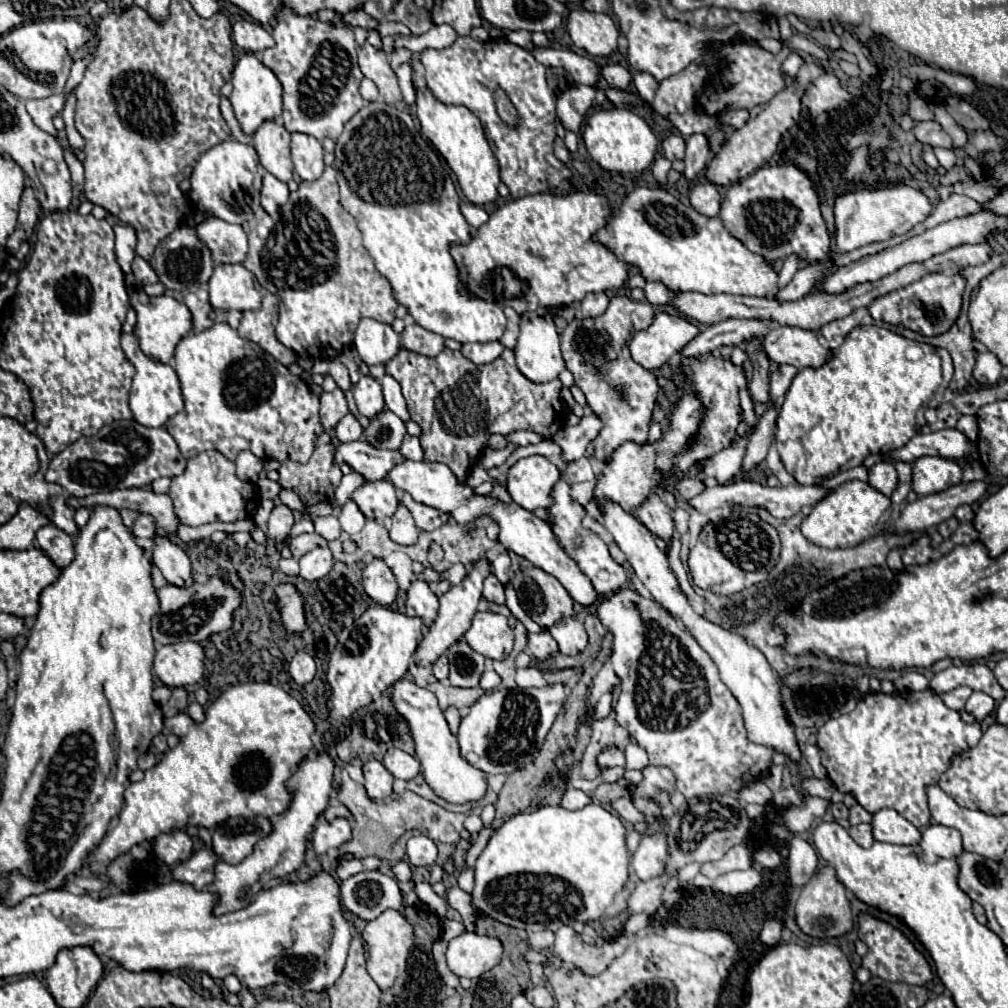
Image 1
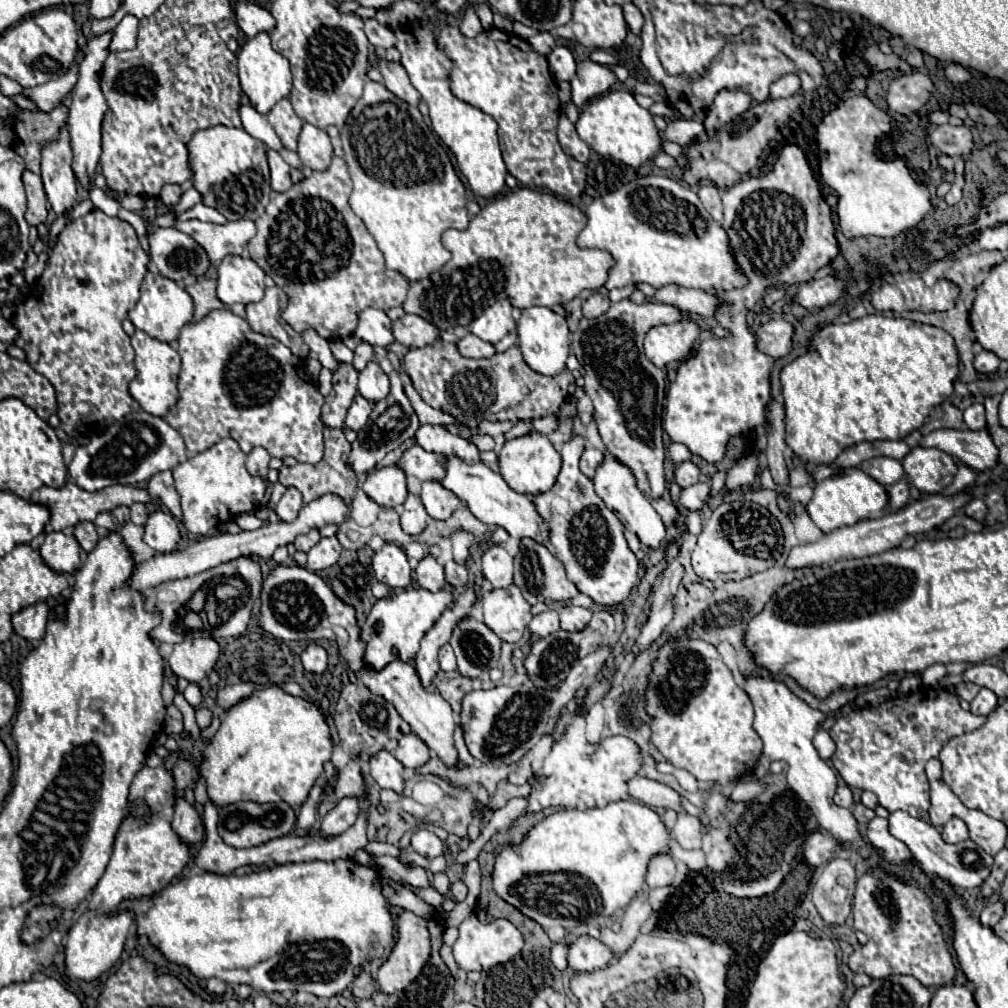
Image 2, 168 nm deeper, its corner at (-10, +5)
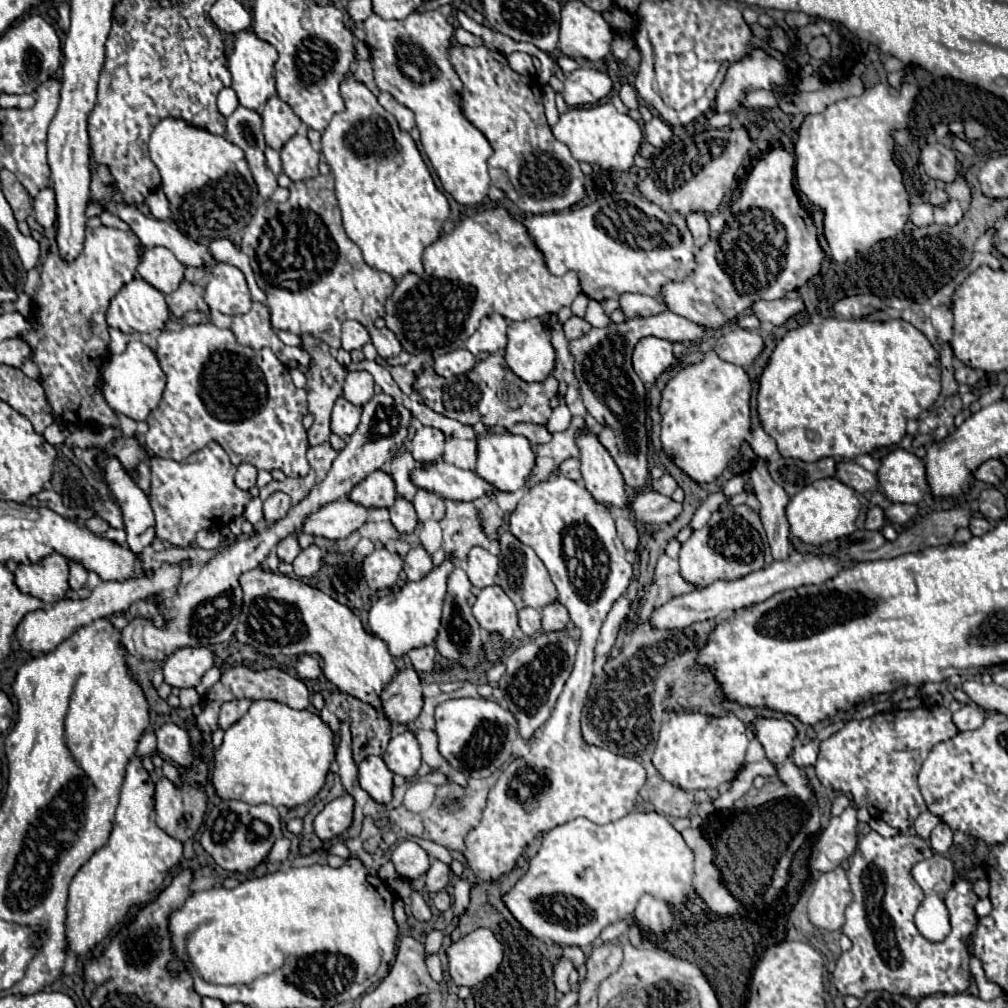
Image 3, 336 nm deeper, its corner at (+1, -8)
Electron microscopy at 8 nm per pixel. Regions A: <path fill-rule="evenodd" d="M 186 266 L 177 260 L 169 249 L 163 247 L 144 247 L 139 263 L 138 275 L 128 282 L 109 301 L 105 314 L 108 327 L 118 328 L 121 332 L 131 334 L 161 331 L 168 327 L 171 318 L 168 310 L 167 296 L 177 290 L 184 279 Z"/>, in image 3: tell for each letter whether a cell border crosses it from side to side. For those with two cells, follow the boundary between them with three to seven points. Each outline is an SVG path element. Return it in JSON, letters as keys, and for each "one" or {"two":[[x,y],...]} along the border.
{"A":{"two":[[138,275],[152,285],[166,296]]}}

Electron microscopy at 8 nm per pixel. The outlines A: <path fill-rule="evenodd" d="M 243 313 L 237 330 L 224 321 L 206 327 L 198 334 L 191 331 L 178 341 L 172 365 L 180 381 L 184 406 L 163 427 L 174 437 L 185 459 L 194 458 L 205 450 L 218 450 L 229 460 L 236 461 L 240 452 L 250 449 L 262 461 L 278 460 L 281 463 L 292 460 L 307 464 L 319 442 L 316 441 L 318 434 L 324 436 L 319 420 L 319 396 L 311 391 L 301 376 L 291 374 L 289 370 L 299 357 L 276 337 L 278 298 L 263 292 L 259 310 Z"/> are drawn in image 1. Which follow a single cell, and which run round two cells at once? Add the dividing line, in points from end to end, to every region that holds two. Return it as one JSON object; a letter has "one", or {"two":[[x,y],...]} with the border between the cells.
{"A":{"two":[[237,330],[242,337],[258,344],[288,367]]}}

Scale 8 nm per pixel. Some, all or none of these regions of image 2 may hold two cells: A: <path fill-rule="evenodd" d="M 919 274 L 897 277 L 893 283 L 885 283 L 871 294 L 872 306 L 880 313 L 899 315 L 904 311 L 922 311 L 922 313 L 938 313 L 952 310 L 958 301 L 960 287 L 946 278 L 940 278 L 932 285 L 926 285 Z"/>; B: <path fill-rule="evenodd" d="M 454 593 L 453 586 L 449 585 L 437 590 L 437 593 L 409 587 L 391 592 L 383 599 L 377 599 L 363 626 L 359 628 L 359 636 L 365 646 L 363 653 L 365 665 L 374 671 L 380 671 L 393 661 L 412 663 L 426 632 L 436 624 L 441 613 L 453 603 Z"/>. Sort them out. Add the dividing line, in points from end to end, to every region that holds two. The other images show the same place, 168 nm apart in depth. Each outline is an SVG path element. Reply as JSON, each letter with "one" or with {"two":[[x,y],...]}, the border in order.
{"A":"one","B":"one"}

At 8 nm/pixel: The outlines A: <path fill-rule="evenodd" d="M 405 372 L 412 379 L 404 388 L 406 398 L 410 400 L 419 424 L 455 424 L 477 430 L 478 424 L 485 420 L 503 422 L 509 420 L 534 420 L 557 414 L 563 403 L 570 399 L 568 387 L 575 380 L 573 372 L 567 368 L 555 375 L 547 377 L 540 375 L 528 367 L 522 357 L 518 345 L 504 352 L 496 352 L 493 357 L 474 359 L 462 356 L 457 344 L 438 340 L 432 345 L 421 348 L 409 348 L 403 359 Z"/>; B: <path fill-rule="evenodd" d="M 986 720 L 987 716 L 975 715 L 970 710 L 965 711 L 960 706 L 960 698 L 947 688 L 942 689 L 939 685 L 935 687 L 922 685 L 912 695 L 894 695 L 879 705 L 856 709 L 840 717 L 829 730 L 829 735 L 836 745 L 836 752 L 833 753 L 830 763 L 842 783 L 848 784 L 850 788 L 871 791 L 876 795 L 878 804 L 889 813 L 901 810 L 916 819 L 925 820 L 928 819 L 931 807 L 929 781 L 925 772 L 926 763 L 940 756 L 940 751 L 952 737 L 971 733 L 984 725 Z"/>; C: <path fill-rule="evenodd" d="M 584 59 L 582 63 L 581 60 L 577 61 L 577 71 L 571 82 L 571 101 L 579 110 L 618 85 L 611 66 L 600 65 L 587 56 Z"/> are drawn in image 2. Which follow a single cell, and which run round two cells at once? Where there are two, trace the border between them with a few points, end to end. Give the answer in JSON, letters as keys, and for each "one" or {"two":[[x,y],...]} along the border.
{"A":{"two":[[412,384],[417,394],[425,402],[449,414],[458,424]]},"B":"one","C":"one"}

